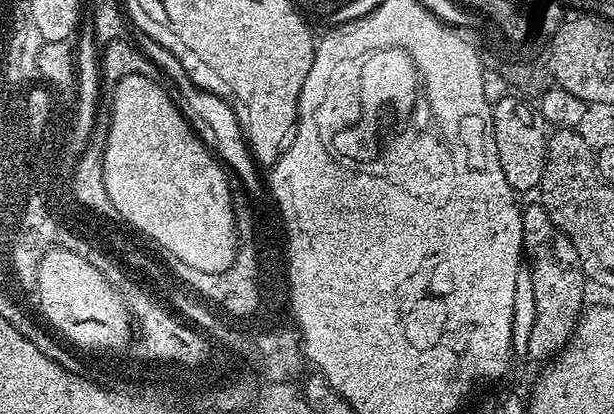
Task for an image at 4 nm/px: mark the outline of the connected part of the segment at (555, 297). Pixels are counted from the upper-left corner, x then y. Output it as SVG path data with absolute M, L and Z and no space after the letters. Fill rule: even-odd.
M539 204L523 207L518 218L518 229L524 241L523 257L530 268L534 280L534 328L530 332L530 344L527 357L539 364L547 363L556 357L572 338L576 331L576 321L585 309L584 286L586 279L584 269L578 260L578 248L550 220L550 216Z

